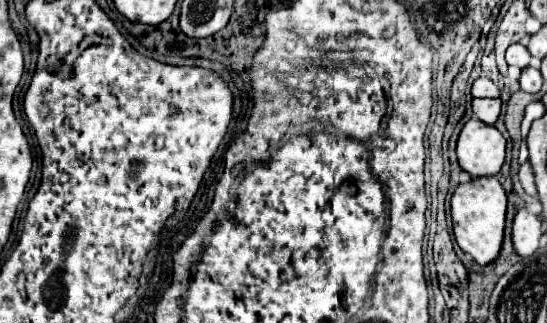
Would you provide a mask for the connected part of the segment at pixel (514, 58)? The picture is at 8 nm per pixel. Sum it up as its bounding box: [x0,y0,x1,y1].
[507,44,531,68]

